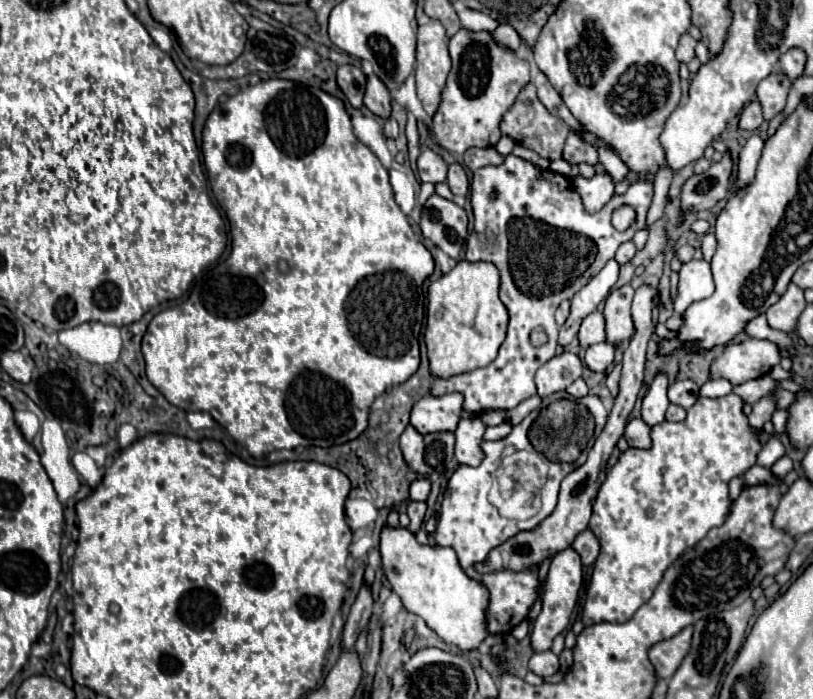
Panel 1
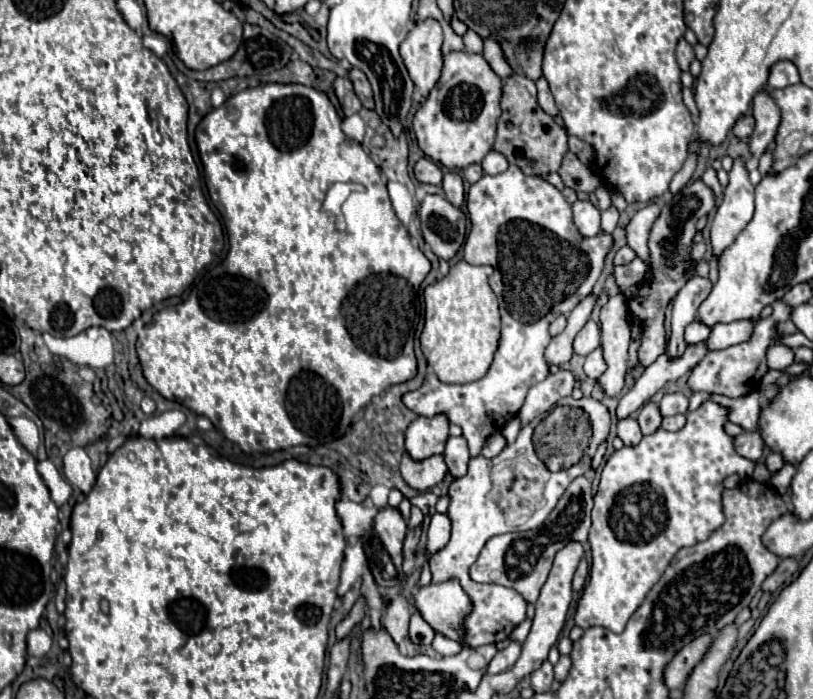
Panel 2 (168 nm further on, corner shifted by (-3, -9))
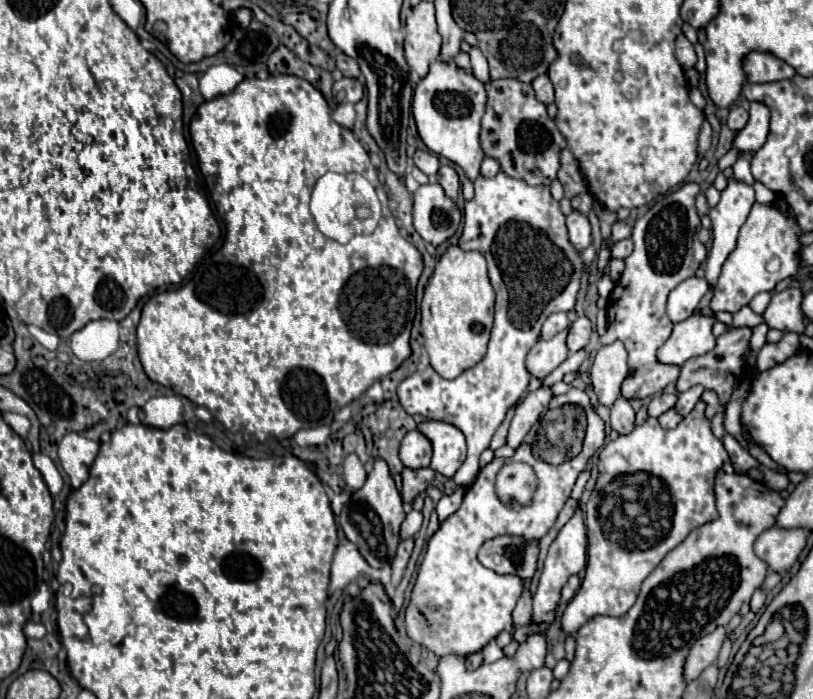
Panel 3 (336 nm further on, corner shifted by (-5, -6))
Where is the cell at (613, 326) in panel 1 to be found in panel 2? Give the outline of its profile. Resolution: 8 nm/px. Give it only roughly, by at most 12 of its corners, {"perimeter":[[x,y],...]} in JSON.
{"perimeter":[[626,297],[600,311],[608,363],[598,379],[606,395],[622,391],[632,341]]}

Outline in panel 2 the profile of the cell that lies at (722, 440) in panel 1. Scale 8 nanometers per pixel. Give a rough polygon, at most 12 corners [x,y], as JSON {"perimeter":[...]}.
{"perimeter":[[706,401],[608,459],[578,627],[622,633],[754,461]]}

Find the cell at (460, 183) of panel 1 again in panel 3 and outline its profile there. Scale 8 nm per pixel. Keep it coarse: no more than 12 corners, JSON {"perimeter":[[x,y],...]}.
{"perimeter":[[442,166],[438,182],[448,198],[460,192],[458,174],[454,168]]}

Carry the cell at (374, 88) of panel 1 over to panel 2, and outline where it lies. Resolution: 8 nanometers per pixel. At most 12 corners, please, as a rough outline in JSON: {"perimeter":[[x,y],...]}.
{"perimeter":[[360,69],[350,71],[360,103],[374,109],[372,87]]}

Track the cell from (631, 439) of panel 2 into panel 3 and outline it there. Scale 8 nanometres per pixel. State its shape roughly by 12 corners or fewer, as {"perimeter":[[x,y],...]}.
{"perimeter":[[626,398],[610,410],[610,426],[618,434],[634,430],[634,410]]}

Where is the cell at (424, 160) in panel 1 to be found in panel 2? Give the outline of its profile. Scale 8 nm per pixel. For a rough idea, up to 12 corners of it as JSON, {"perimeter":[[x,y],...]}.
{"perimeter":[[422,157],[414,165],[418,183],[440,185],[440,167]]}

